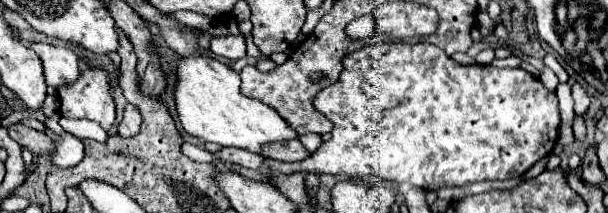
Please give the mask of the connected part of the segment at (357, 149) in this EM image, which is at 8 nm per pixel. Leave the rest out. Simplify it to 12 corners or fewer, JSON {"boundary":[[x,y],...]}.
{"boundary":[[429,42],[343,58],[331,138],[273,172],[507,180],[559,136],[523,68]]}

